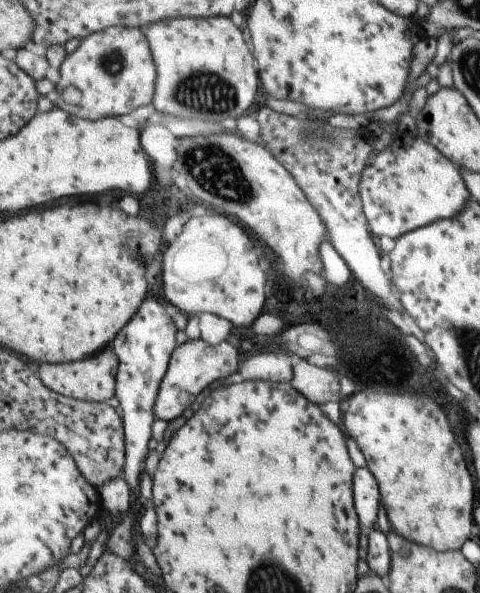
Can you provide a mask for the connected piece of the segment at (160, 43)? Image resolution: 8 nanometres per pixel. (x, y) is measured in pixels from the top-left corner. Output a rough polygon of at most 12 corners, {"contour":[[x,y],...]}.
{"contour":[[230,17],[146,35],[154,109],[220,123],[254,105],[256,57]]}

